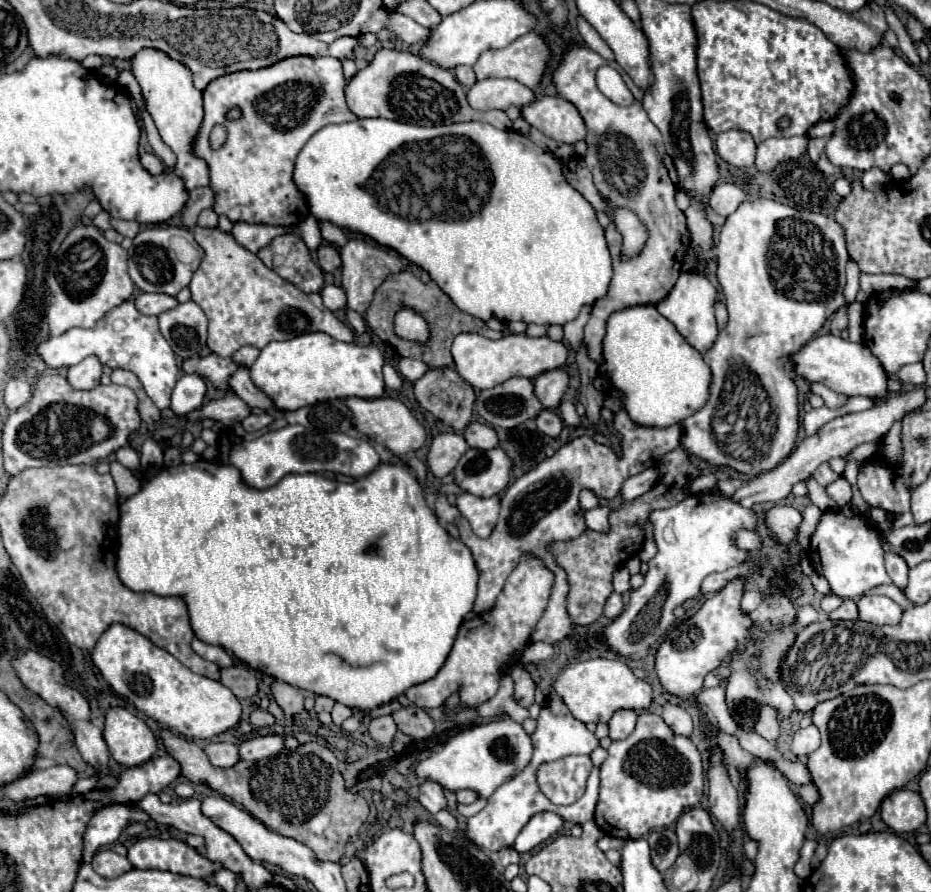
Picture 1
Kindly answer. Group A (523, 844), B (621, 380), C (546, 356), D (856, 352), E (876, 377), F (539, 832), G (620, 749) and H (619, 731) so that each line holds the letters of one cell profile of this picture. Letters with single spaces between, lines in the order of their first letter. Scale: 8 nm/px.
A F
B
C
D E
G
H

